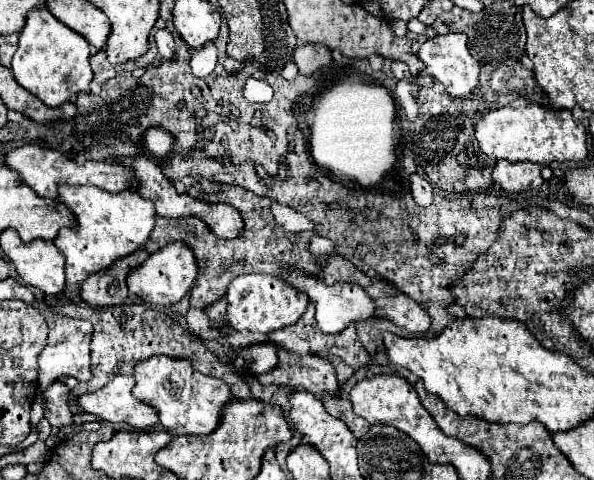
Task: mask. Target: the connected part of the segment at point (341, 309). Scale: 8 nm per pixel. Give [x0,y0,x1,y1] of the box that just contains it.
[282,268,376,334]

